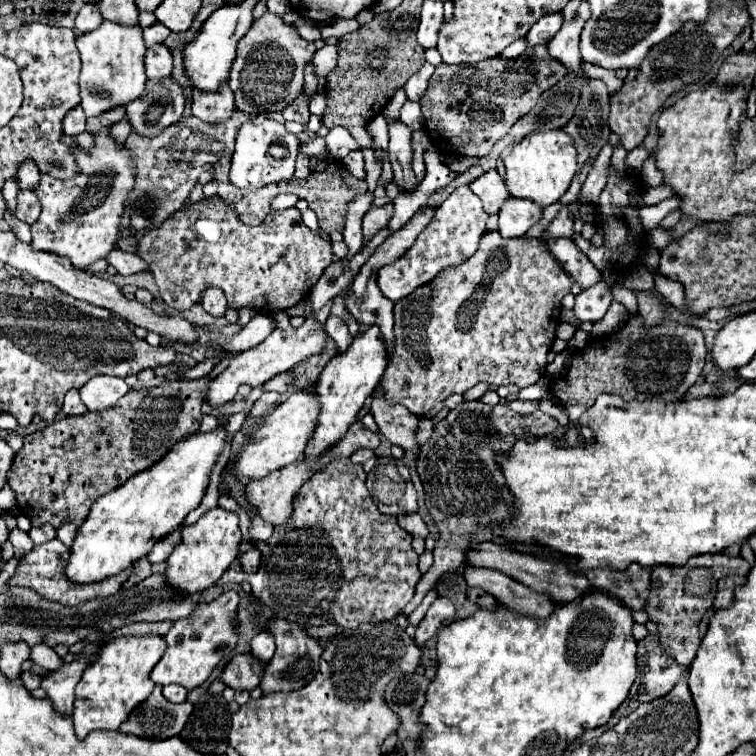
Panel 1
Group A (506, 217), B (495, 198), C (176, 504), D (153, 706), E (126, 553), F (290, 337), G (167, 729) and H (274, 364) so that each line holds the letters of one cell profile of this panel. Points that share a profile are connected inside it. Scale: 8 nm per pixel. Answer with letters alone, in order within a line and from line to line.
A
B
C E
D G
F H

